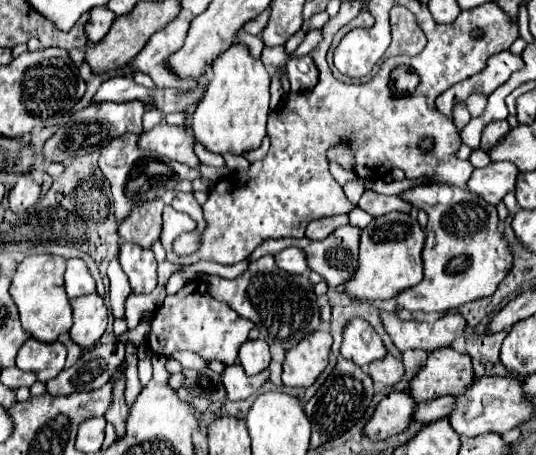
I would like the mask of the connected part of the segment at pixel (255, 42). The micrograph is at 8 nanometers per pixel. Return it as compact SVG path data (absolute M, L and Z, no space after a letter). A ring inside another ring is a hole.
M240 29L238 33L236 33L236 39L242 39L248 47L250 47L250 51L252 51L252 55L260 55L262 53L262 47L264 47L264 43L262 43L262 37L258 37L258 35L250 35L250 33L246 33L244 29Z

